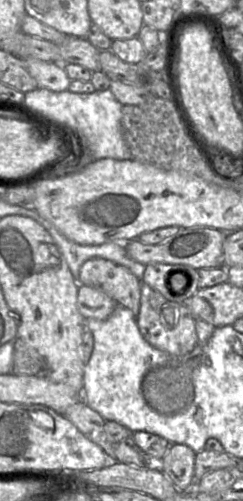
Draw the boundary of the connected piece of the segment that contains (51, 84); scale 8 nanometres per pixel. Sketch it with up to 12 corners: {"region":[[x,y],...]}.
{"region":[[22,58],[37,88],[68,90],[71,79],[61,63]]}

